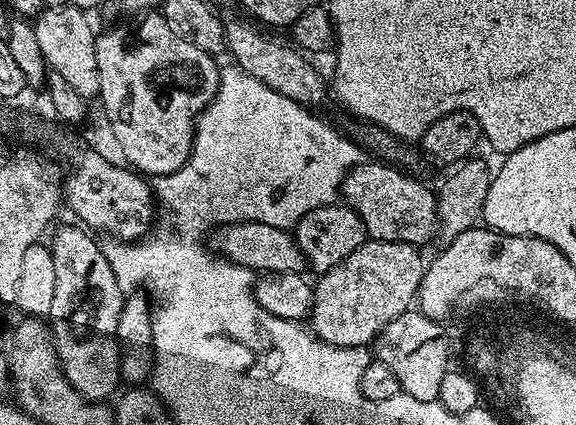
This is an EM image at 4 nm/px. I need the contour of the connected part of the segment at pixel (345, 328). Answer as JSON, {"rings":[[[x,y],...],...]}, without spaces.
{"rings":[[[367,239],[348,259],[336,263],[327,273],[321,274],[314,285],[314,302],[308,318],[309,328],[324,343],[351,349],[352,347],[366,347],[373,343],[396,319],[396,315],[404,315],[407,309],[415,304],[418,288],[422,282],[424,272],[424,257],[420,254],[419,246],[409,245],[403,241],[375,241]]]}

